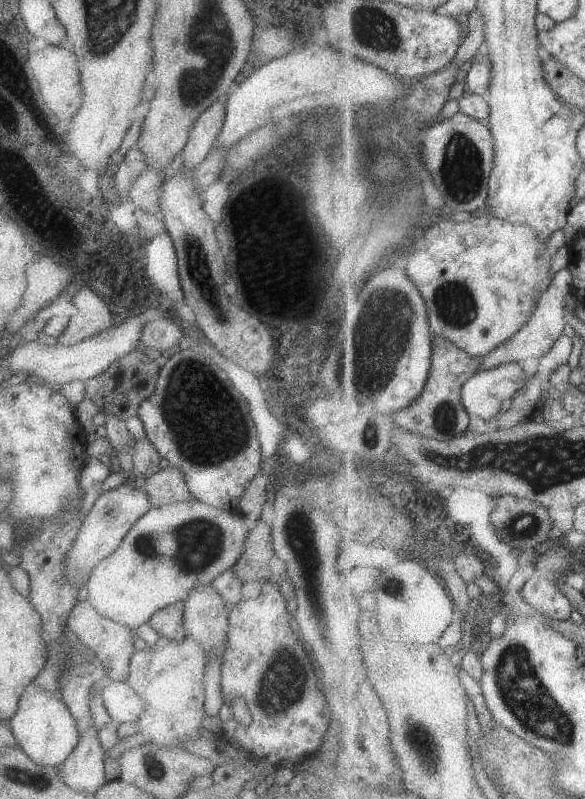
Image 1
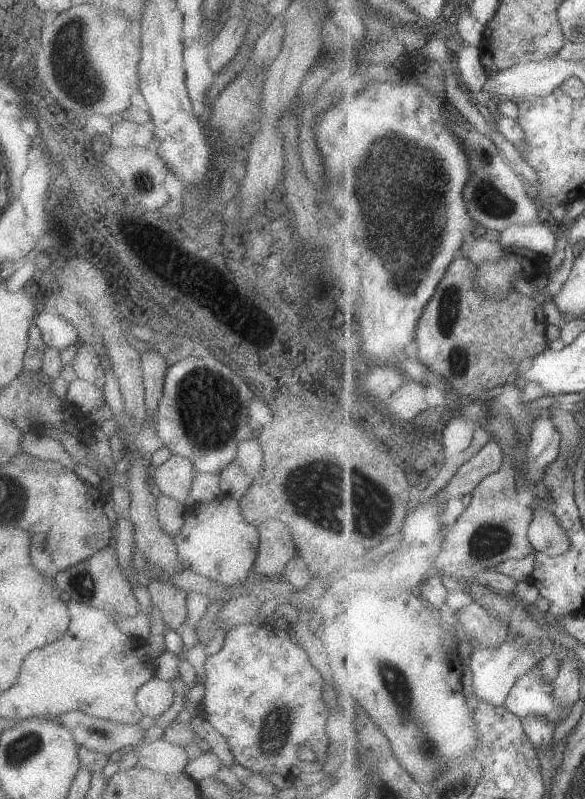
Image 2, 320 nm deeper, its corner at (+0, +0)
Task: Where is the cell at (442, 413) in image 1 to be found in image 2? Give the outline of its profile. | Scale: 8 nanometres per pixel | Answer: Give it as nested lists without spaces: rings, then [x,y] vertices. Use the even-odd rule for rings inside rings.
[[[459,254],[447,269],[433,298],[427,303],[416,328],[416,358],[428,369],[442,375],[457,394],[472,397],[477,390],[503,386],[521,367],[545,352],[547,344],[547,318],[543,304],[522,292],[511,291],[502,299],[490,297],[476,285],[478,266]]]

